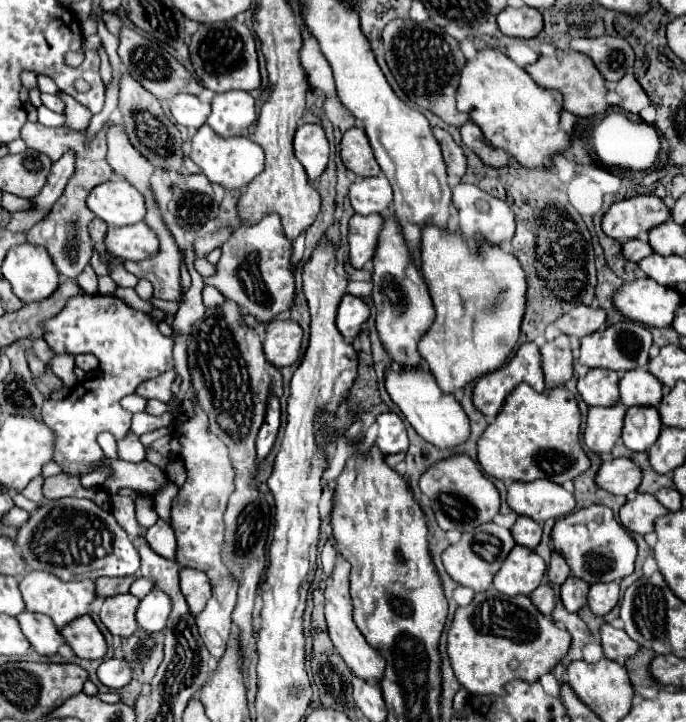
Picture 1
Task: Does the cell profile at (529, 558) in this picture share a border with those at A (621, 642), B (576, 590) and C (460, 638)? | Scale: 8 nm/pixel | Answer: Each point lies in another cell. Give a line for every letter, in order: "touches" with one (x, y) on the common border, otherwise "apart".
A: apart
B: apart
C: touches (509, 595)

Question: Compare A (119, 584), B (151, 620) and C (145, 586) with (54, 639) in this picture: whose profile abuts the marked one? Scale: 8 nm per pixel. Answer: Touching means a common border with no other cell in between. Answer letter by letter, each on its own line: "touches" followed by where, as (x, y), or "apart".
A: apart
B: apart
C: apart

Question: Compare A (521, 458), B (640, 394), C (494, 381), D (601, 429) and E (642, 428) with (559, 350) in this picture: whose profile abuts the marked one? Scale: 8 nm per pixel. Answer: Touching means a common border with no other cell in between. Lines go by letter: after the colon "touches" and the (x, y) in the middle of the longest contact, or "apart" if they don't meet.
A: touches (556, 387)
B: apart
C: touches (542, 373)
D: apart
E: apart

